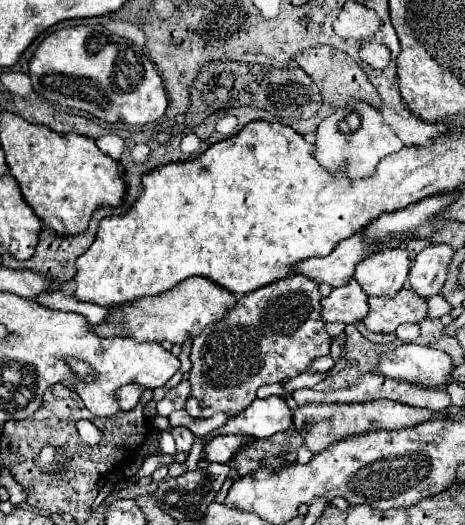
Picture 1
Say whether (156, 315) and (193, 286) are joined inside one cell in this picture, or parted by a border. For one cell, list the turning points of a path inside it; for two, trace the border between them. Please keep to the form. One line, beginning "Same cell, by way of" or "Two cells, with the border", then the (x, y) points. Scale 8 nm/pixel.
Same cell, by way of (176, 300)

